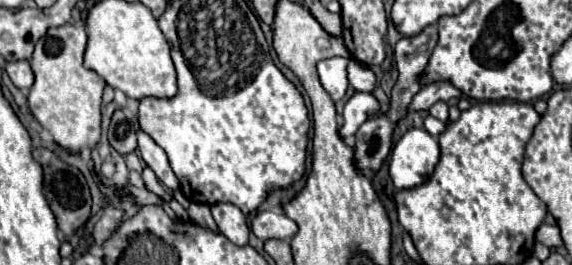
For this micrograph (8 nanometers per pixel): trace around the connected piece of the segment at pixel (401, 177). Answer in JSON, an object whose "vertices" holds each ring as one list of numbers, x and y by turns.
{"vertices":[[409,129,393,147,389,173,397,189,427,181,439,161,439,143,425,129]]}

